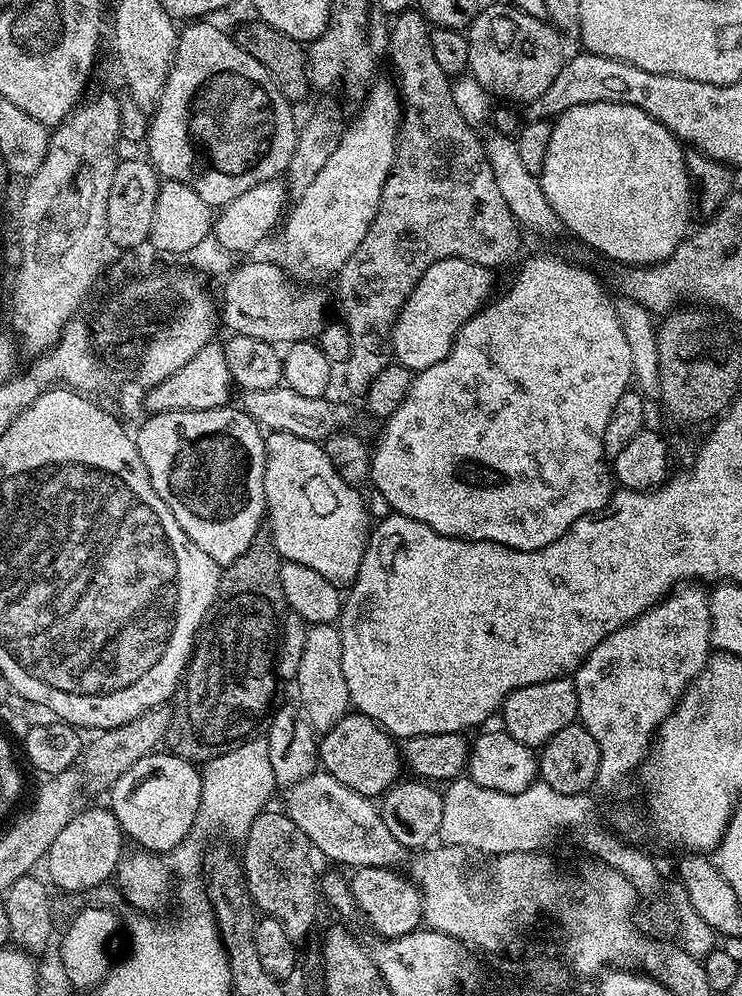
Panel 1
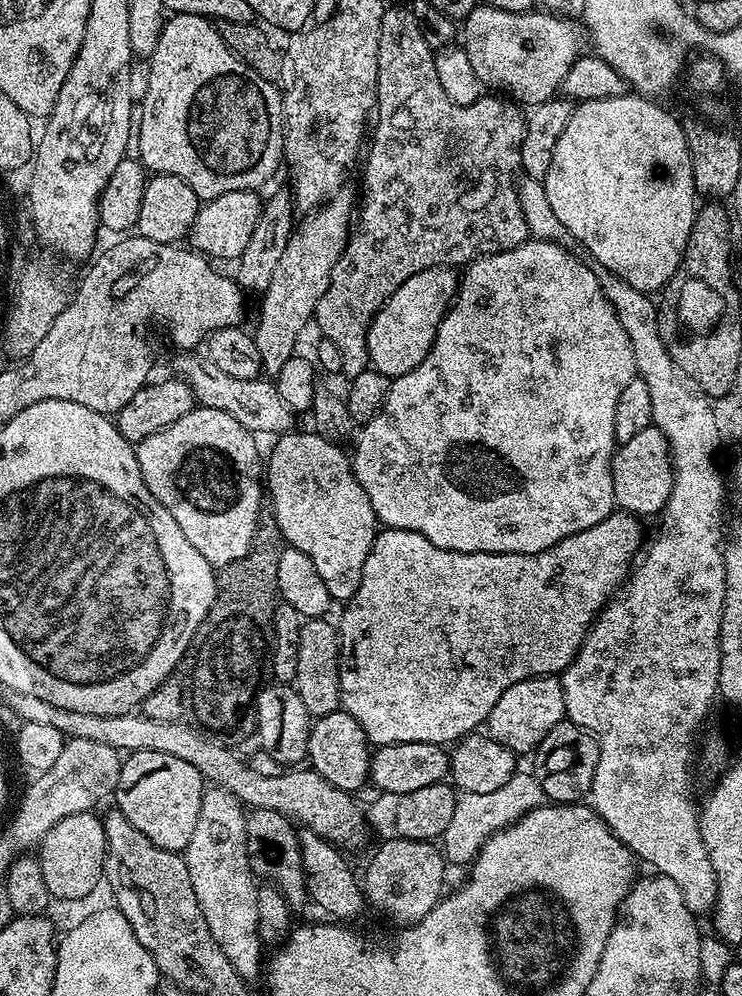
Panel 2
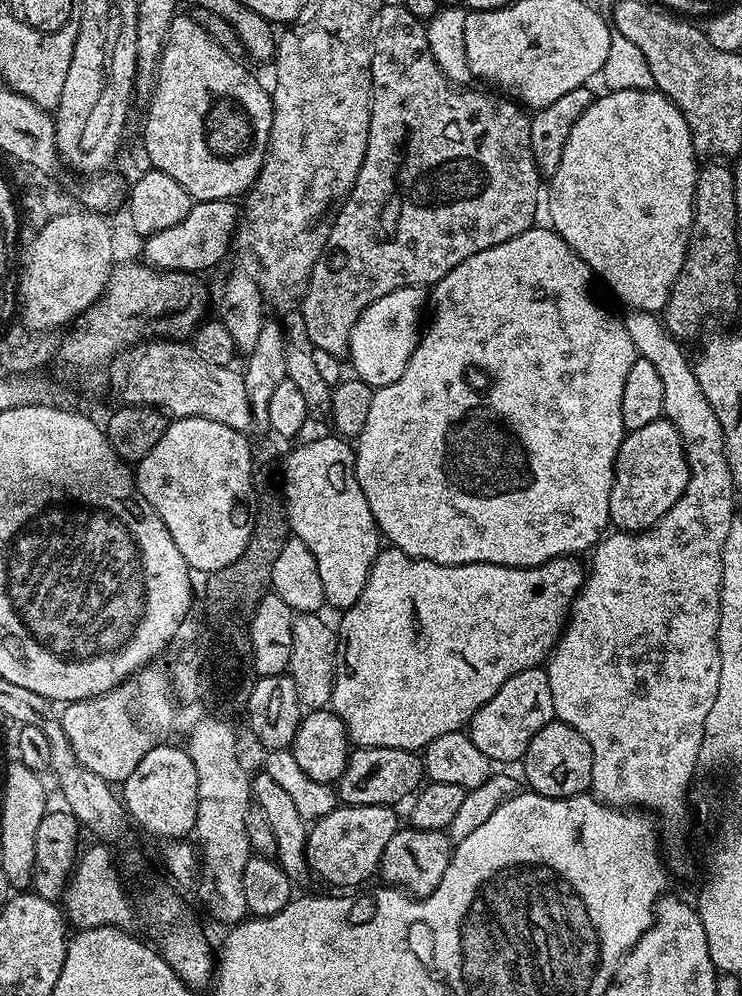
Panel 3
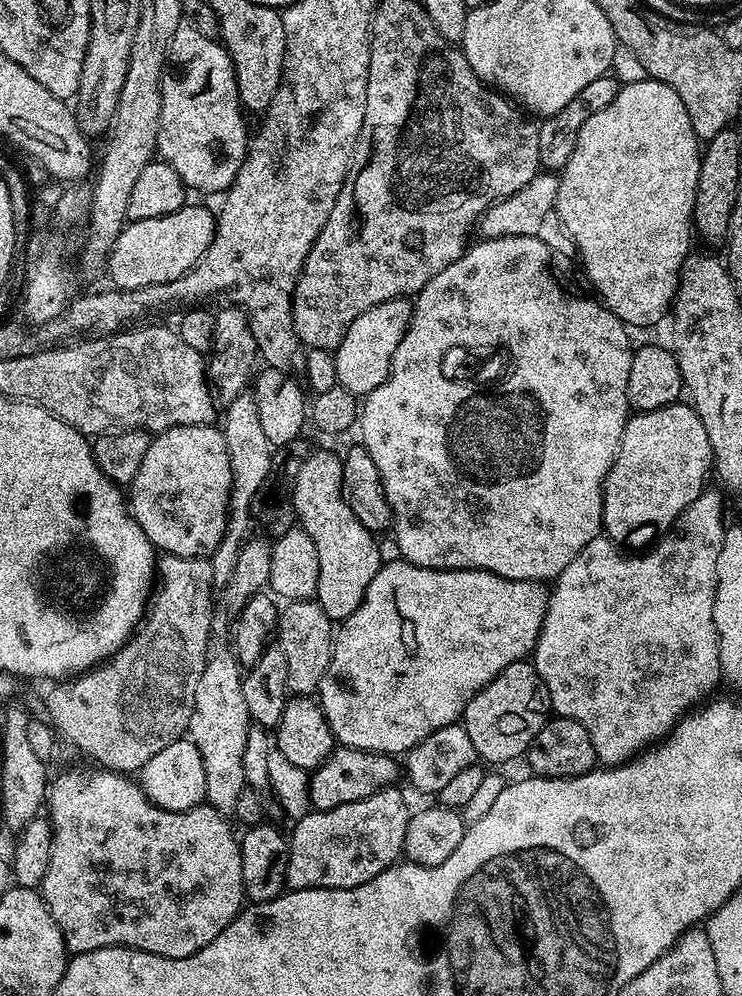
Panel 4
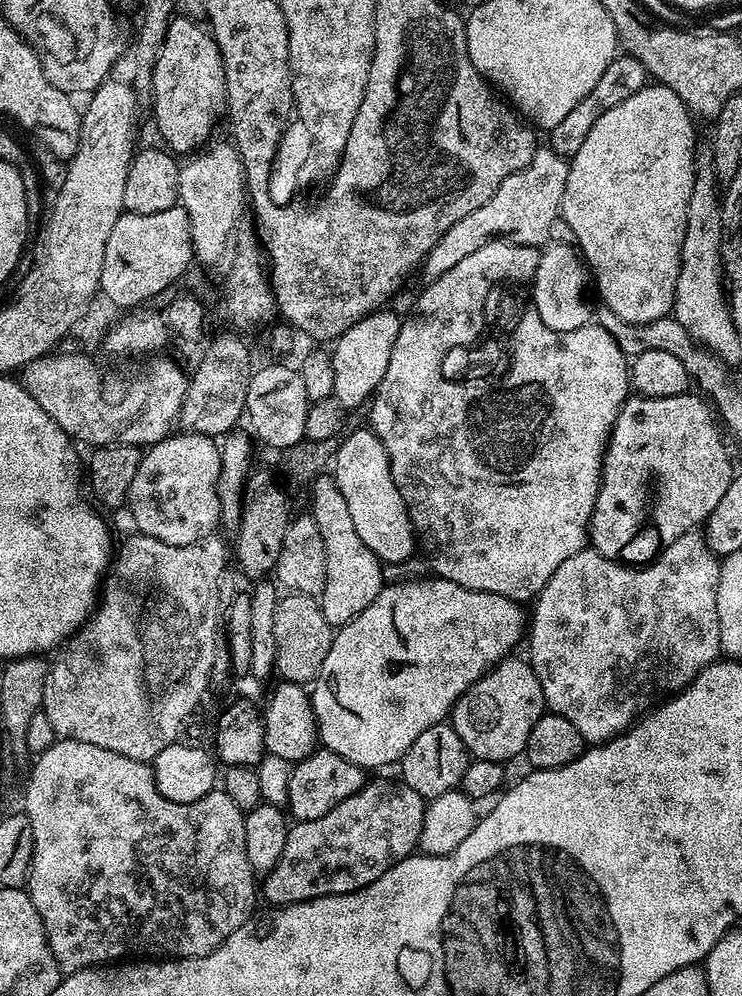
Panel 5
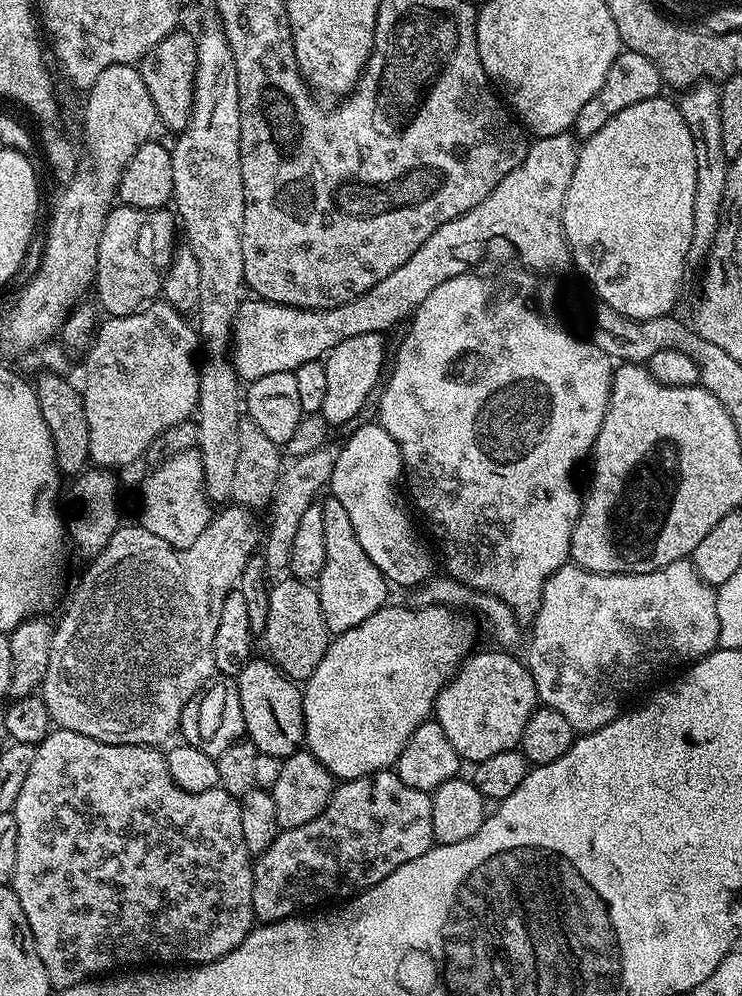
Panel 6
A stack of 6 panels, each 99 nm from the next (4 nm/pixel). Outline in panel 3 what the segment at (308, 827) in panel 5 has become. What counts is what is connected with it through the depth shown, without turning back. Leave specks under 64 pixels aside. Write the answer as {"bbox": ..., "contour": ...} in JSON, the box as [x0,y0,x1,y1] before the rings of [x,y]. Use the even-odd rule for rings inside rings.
{"bbox":[308,804,398,890],"contour":[[[349,804],[339,806],[324,817],[315,821],[308,829],[308,867],[313,877],[321,876],[328,884],[337,884],[340,890],[356,890],[359,884],[367,882],[371,876],[377,875],[382,850],[394,838],[398,821],[396,821],[395,807],[386,804]]]}

